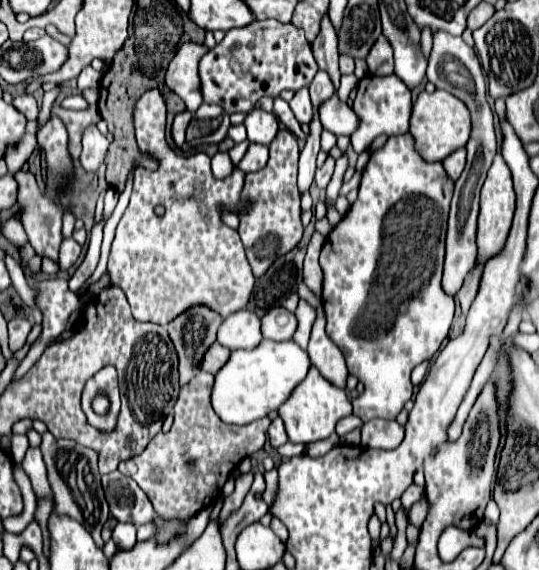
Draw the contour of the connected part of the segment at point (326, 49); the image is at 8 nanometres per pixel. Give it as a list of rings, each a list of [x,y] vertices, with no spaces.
[[[326,17],[326,21],[322,21],[320,35],[312,43],[312,51],[314,51],[314,57],[318,61],[318,67],[324,69],[330,75],[334,87],[338,89],[340,71],[338,71],[338,49],[336,49],[336,45],[338,45],[336,43],[336,31],[334,31],[332,23]]]

